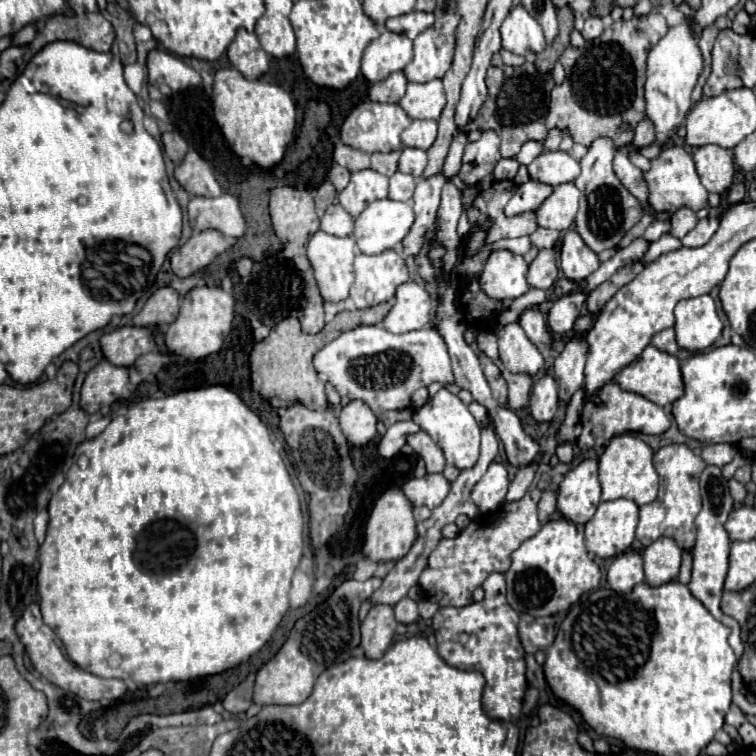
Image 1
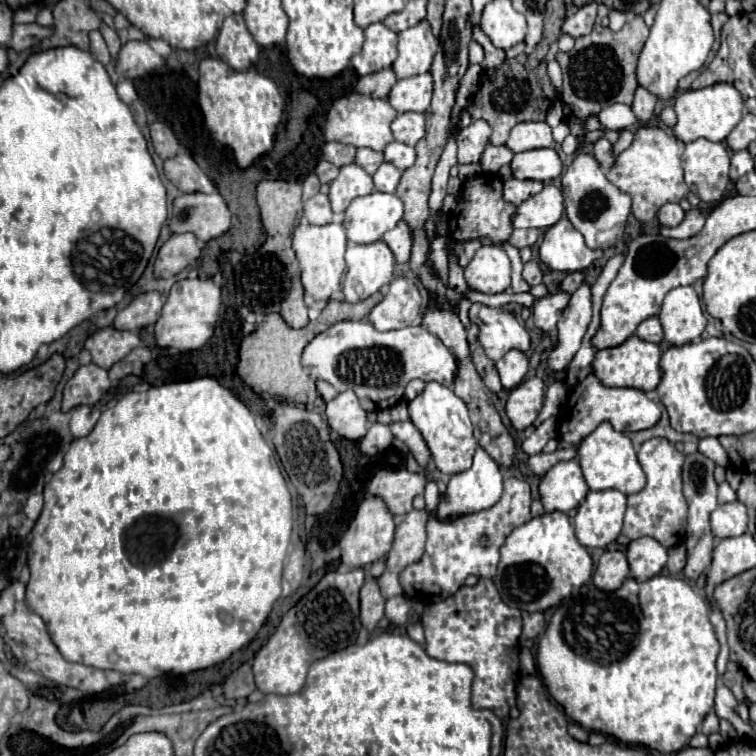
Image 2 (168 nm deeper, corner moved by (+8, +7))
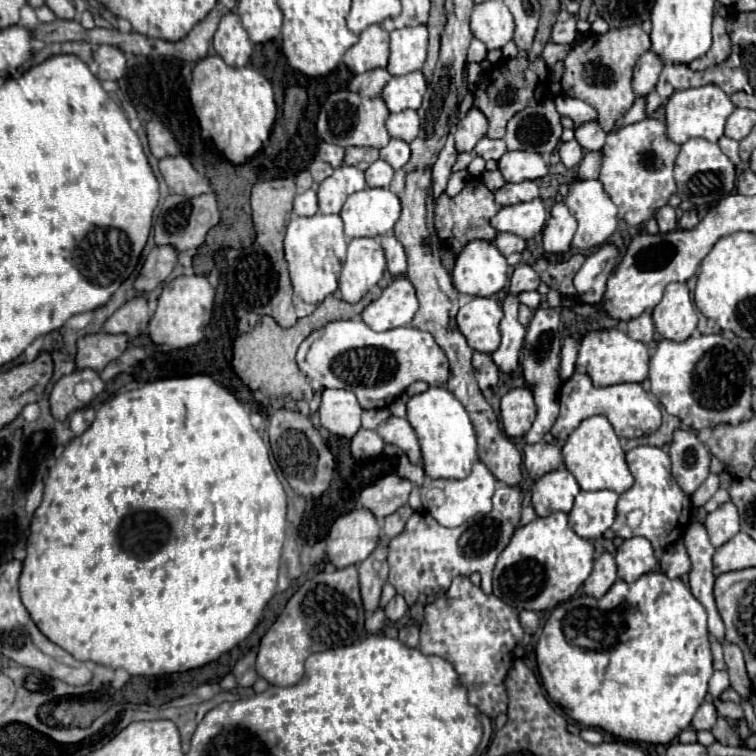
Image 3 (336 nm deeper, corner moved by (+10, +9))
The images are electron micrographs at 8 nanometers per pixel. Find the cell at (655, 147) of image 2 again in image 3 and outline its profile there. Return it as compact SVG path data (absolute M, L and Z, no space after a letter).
M646 117L638 123L610 131L600 153L602 167L598 179L606 195L610 195L612 203L618 207L618 217L628 225L646 223L668 203L668 197L676 193L674 159L678 157L678 145L666 137L666 125L658 119Z

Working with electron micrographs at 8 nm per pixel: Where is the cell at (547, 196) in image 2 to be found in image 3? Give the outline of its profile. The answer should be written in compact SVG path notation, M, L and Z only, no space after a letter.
M540 199L518 203L510 207L502 207L490 225L500 233L514 233L522 235L522 239L530 239L544 229L546 223L546 209Z

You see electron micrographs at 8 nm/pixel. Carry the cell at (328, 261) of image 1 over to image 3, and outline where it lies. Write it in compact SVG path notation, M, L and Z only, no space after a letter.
M318 213L312 217L292 217L284 237L284 253L294 295L304 303L322 303L338 289L338 277L346 257L346 235L342 231L340 215Z

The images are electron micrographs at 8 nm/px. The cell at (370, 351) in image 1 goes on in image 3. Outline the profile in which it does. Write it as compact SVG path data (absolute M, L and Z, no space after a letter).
M356 319L332 321L314 331L298 347L296 363L306 377L320 381L326 389L352 391L362 409L388 407L414 381L426 381L430 387L444 387L450 375L448 359L428 331L408 325L376 333L364 321Z

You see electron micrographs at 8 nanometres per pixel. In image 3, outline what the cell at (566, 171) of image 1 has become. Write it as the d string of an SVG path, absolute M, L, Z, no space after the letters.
M506 151L498 159L498 171L508 183L522 183L528 179L540 179L548 173L548 165L538 153L530 151Z

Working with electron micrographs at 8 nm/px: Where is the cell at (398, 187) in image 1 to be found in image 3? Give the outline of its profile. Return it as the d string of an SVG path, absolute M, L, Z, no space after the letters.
M378 159L366 169L366 185L368 187L388 187L392 181L392 175L394 175L394 169L386 161Z

